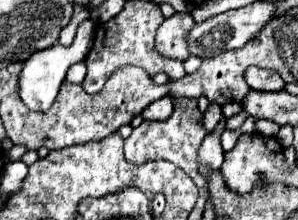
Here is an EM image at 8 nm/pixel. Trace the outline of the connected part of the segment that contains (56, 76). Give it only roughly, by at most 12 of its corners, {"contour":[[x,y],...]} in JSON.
{"contour":[[94,22],[70,46],[34,52],[20,72],[20,98],[48,110],[68,68],[92,48]]}

